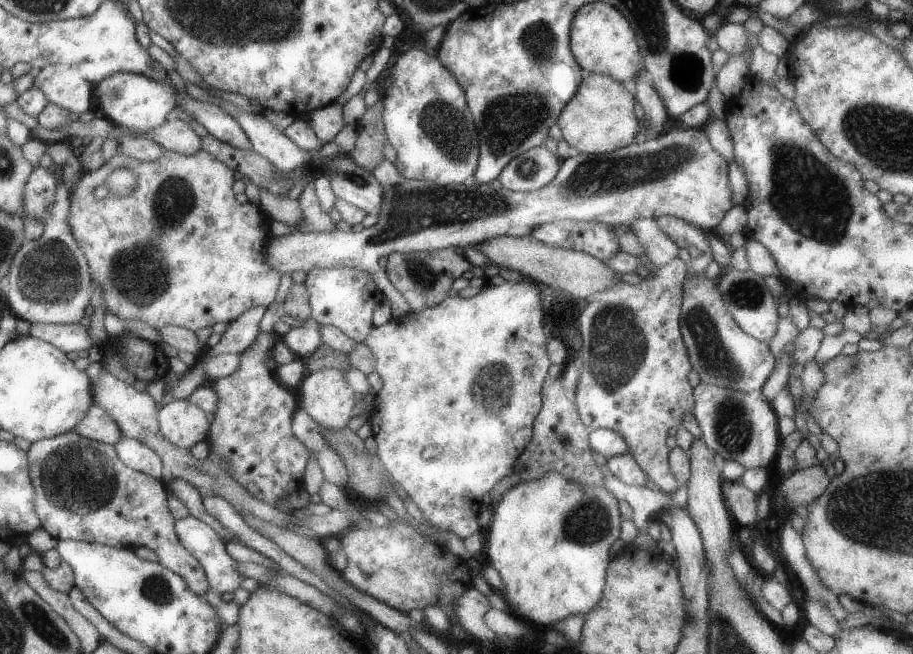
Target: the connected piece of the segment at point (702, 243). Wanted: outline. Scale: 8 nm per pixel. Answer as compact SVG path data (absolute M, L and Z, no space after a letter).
M661 216L655 219L657 226L678 248L689 253L690 262L687 264L690 272L704 272L707 264L713 261L709 247L709 236L689 222L673 216Z

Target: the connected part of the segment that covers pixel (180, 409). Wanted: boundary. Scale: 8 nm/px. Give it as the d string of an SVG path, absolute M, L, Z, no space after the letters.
M186 399L173 400L157 412L157 424L159 434L181 449L191 449L197 442L208 439L210 430L210 418L208 415Z

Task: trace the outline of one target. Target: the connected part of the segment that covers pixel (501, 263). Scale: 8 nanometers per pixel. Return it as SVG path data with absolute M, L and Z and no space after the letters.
M530 235L489 238L475 244L475 250L479 250L489 264L521 273L523 278L535 282L544 292L556 289L577 300L587 300L595 292L607 290L611 284L621 281L619 274L605 266L603 261L578 251L542 244Z

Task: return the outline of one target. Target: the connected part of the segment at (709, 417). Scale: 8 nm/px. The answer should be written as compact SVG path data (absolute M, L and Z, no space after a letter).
M699 383L695 388L692 389L693 399L694 399L694 406L693 406L693 416L695 417L695 421L699 425L699 430L701 430L701 440L705 442L705 446L709 448L713 453L718 454L722 459L725 461L734 461L737 464L741 464L743 468L759 468L759 466L763 466L763 468L773 469L775 465L775 461L778 456L778 452L781 449L781 437L777 432L777 416L771 408L771 404L761 396L759 391L752 391L749 393L745 392L736 392L735 390L728 390L727 388L720 388L714 385L709 384L702 384Z

